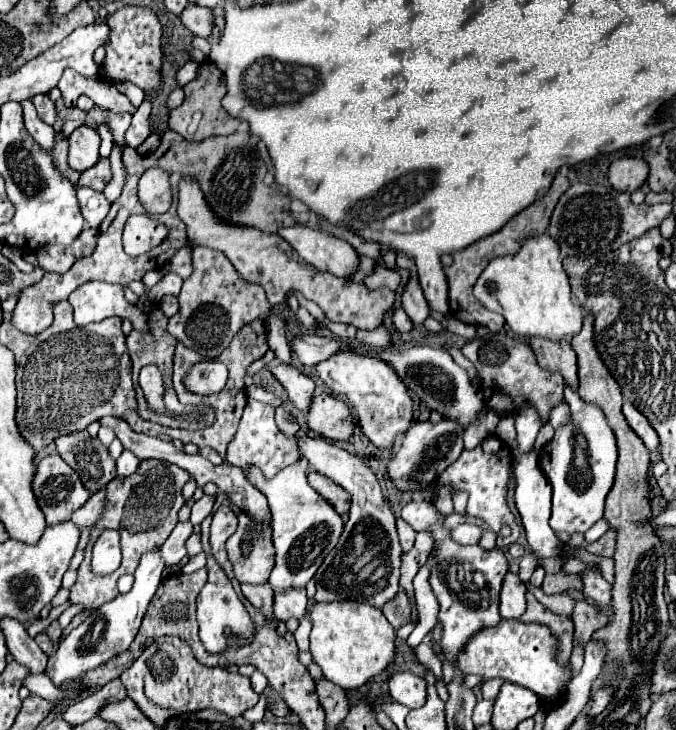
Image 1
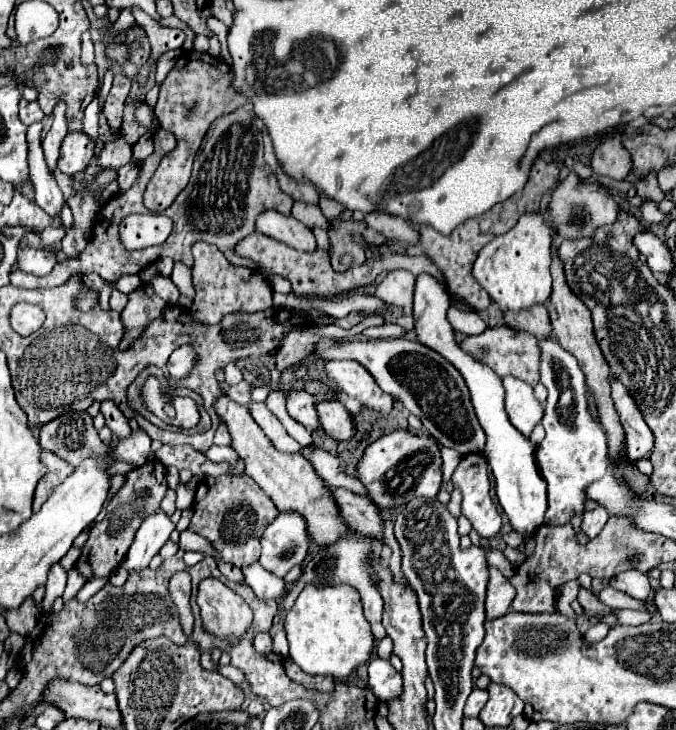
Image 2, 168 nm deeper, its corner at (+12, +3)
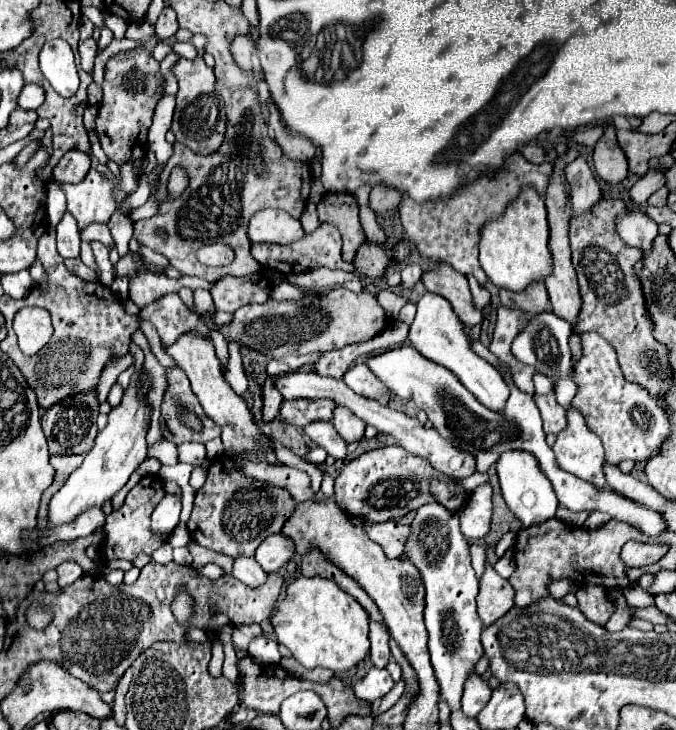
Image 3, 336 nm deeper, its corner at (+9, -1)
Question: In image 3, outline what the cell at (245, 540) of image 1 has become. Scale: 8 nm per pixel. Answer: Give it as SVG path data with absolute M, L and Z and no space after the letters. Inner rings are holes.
M219 455L209 467L205 485L197 491L187 529L191 537L207 549L225 553L233 559L253 557L263 539L281 531L291 515L291 507L293 499L285 489L247 479L233 469L233 461L227 455Z

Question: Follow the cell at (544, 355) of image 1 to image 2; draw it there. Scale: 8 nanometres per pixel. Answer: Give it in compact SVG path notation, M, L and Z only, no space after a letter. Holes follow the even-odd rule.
M536 305L536 307L528 307L528 311L504 311L504 321L518 331L528 331L530 335L544 339L550 335L552 327L550 327L550 319L548 319L548 309L546 305Z

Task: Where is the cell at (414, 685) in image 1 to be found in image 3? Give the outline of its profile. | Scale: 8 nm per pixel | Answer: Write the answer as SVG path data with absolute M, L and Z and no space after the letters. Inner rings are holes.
M373 667L353 689L359 699L375 701L375 699L381 699L383 695L387 695L391 691L391 687L393 687L393 679L387 673L387 669Z

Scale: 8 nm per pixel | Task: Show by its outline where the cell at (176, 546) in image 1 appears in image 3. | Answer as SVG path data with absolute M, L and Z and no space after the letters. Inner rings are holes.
M165 541L163 547L159 547L159 549L151 555L151 559L157 561L157 563L169 563L169 561L173 561L173 547L169 545L169 541Z

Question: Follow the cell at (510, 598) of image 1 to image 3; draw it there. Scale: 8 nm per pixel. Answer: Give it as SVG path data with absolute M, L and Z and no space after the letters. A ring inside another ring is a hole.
M485 563L485 573L481 577L481 589L477 595L477 611L485 625L495 623L513 607L515 591L507 579L503 579L491 563Z

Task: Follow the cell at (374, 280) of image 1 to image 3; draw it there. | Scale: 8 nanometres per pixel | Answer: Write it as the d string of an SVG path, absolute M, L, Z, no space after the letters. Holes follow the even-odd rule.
M327 193L317 203L319 221L335 225L341 233L345 261L353 261L357 249L367 241L359 221L359 207L355 203L355 197L349 193Z

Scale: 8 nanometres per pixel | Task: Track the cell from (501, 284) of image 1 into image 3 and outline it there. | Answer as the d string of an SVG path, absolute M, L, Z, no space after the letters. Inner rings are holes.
M523 187L521 197L507 205L501 219L489 221L481 229L479 263L495 287L513 293L521 293L531 283L543 281L547 275L551 275L553 259L549 251L547 211L543 197L539 197L531 187Z

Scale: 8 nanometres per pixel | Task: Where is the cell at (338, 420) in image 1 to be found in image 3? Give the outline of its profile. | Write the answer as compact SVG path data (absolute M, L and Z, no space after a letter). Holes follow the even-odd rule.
M335 407L333 409L333 425L335 425L335 431L347 443L357 443L357 441L363 439L365 423L357 415L351 415L351 411L347 411L345 407Z

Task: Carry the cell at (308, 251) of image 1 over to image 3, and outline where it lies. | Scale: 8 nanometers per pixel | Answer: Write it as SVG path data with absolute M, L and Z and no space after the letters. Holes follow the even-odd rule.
M265 209L255 213L247 233L253 243L279 243L279 245L289 245L305 237L299 219L287 215L285 211L275 211L275 209Z

